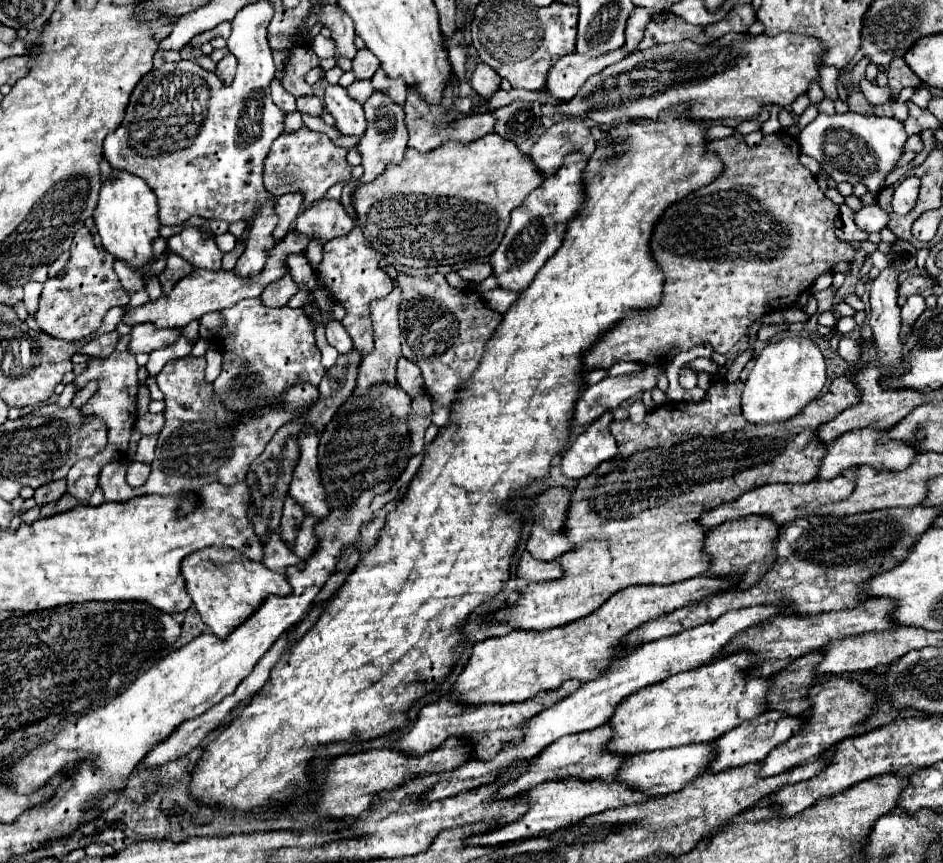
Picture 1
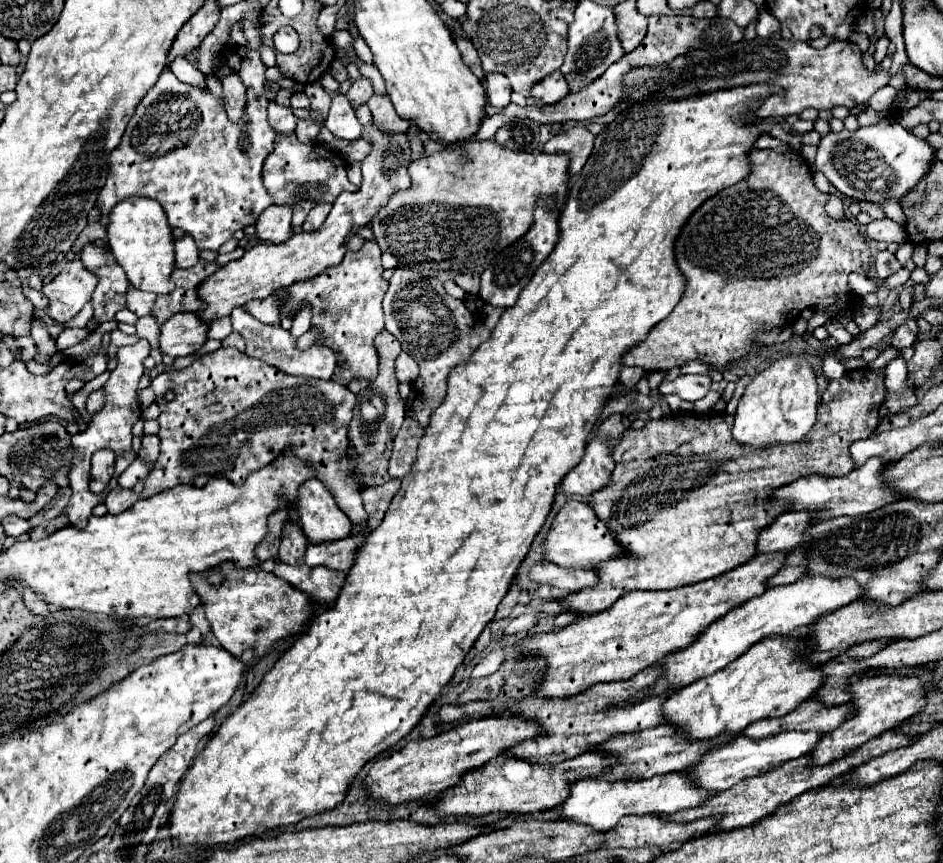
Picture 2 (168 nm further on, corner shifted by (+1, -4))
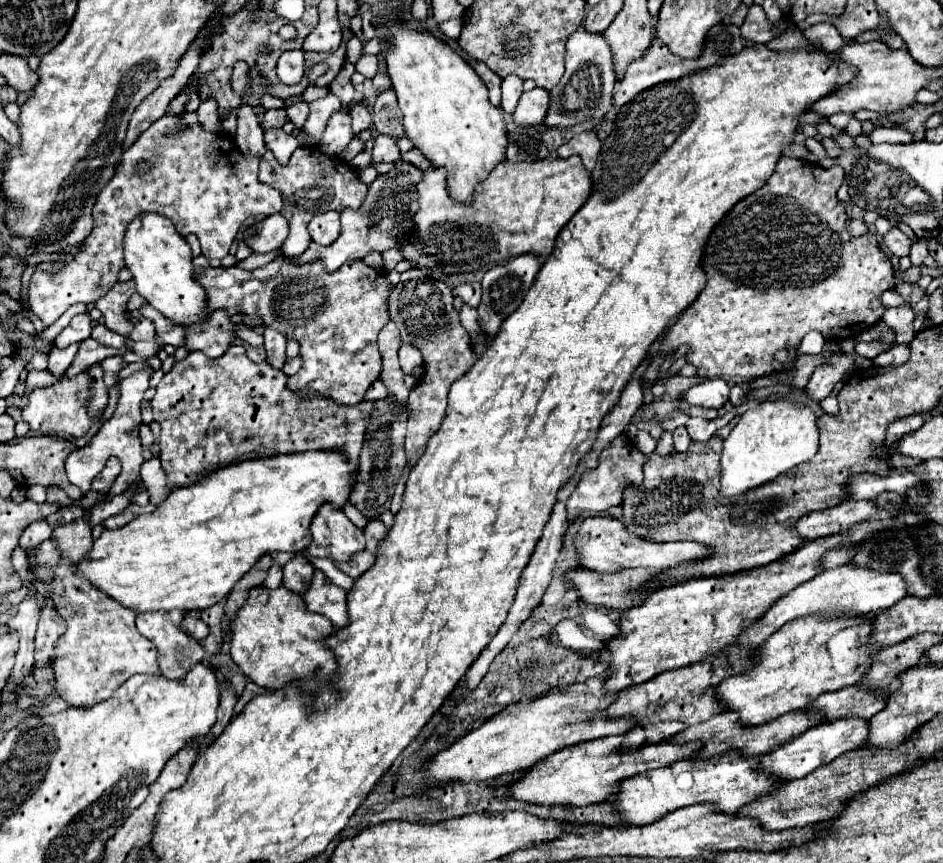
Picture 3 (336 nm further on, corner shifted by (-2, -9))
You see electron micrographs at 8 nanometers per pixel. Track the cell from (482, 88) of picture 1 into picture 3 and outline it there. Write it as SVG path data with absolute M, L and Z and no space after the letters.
M514 74L506 76L502 80L502 102L500 102L500 108L508 114L512 114L516 110L516 104L522 96L522 80Z

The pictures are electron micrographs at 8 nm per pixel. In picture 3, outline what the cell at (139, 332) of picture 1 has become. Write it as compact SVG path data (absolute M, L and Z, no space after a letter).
M214 310L202 324L186 328L184 346L188 352L204 352L210 358L222 356L234 340L234 324L224 310Z

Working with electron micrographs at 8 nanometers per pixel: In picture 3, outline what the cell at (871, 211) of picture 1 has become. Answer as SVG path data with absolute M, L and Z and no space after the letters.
M896 226L890 228L890 230L882 236L882 242L884 242L886 248L888 248L892 254L896 254L896 256L908 256L910 246L912 246L912 240L910 240L904 232L900 232Z

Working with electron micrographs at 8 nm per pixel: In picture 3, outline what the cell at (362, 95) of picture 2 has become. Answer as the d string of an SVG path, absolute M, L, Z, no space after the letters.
M356 102L350 106L350 116L352 116L352 132L358 134L360 130L366 130L372 126L372 116L370 110L364 102Z

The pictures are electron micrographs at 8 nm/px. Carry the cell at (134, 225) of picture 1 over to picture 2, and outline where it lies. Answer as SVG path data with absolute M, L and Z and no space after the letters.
M147 197L125 199L111 211L111 223L107 227L109 247L123 267L129 283L141 291L151 291L155 295L167 295L175 289L171 273L175 269L175 249L173 233L167 223L163 207Z

